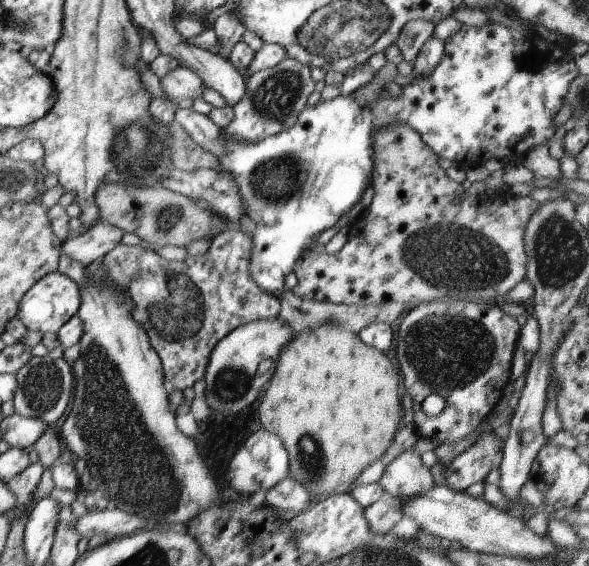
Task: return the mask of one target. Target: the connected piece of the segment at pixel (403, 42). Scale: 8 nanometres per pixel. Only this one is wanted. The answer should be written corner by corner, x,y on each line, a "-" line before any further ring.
410,20
400,29
396,37
395,45
400,51
401,58
408,64
413,64
414,58
418,56
422,44
430,40
435,24
424,22
424,20

